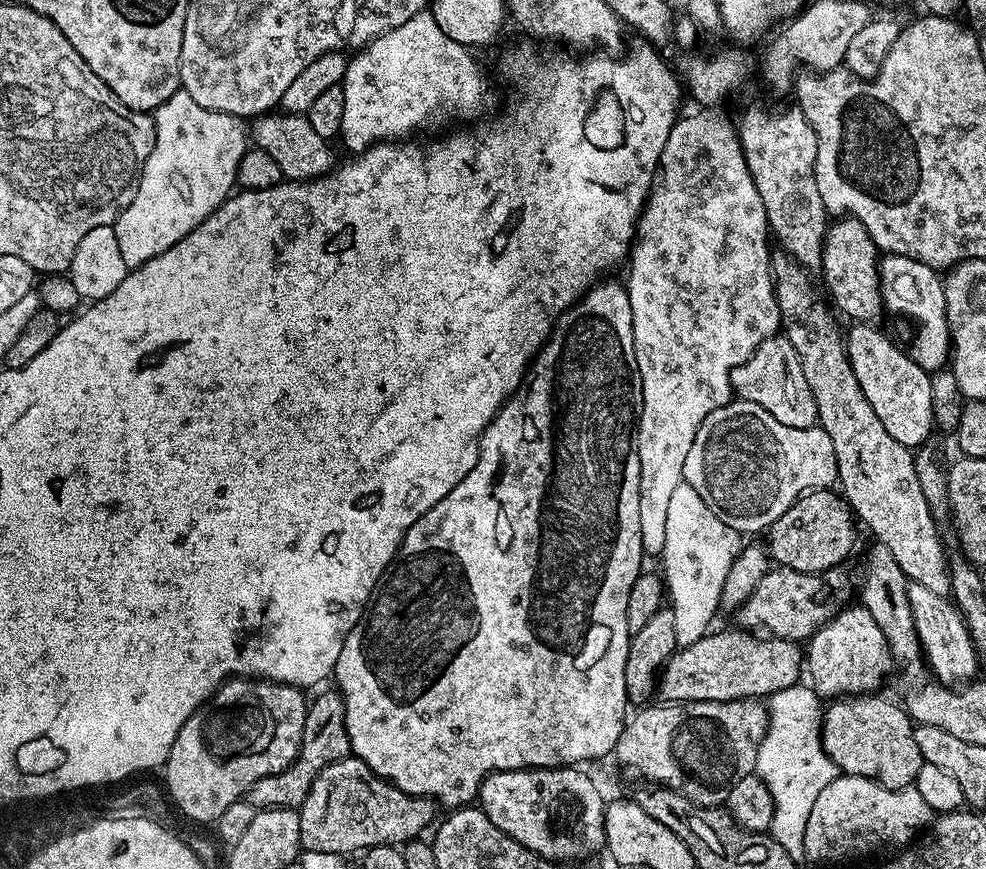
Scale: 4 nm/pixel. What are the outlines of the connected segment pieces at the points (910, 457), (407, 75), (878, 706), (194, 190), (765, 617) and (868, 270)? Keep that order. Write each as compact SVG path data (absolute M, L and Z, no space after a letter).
M783 250L773 251L772 281L776 283L776 301L780 311L782 334L788 339L790 346L798 350L798 358L802 362L802 374L806 374L810 394L814 394L814 402L818 406L819 427L824 428L826 434L830 434L830 443L834 446L836 458L839 491L848 501L848 506L857 521L863 527L865 524L876 535L875 543L886 546L886 550L894 554L894 562L902 566L902 574L906 574L911 583L926 586L926 590L931 590L939 596L951 597L949 562L944 550L944 542L940 539L940 532L936 529L936 523L930 514L930 506L926 506L922 486L918 486L913 449L902 446L902 442L896 441L886 431L886 426L882 426L882 421L879 420L878 414L874 414L870 402L866 402L866 394L862 394L862 386L858 386L858 378L854 375L854 370L848 361L846 340L842 335L842 328L840 332L839 326L836 325L837 317L826 303L821 289L819 287L816 289L808 276L811 276L809 269L802 267L794 257Z
M431 11L414 14L410 22L394 26L386 34L367 41L365 48L348 60L348 69L342 81L346 94L346 107L342 114L342 130L339 139L349 148L349 153L359 154L373 144L400 142L420 128L437 112L440 116L457 116L460 120L472 120L484 112L488 104L488 80L475 60L473 53L463 44L454 42L438 26Z
M853 694L847 698L836 698L832 704L823 709L820 726L820 740L824 744L826 754L837 769L845 776L861 776L870 778L890 790L902 790L913 787L919 770L925 764L922 750L918 750L918 742L914 742L914 721L899 703L883 700L880 694Z
M183 90L175 92L167 102L154 110L156 121L156 145L150 150L150 158L140 171L140 181L136 187L134 198L126 210L117 218L114 225L118 238L118 251L122 253L122 262L126 262L129 270L150 262L158 254L170 250L174 242L186 238L190 230L194 230L218 206L222 206L237 187L236 175L238 162L242 162L245 152L250 147L250 136L246 124L241 117L231 116L218 110L206 110L206 106L198 106L194 98Z
M779 566L765 572L756 589L746 598L734 616L741 629L763 630L769 637L807 642L835 613L841 612L854 596L854 584L840 568L806 574Z
M836 218L829 223L819 271L824 272L823 287L826 292L828 287L827 295L830 300L832 295L831 303L841 317L849 316L852 322L876 322L880 315L885 315L884 299L880 293L878 249L862 222Z

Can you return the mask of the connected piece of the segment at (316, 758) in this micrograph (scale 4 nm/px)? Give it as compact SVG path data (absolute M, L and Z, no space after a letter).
M339 691L320 692L316 697L311 697L306 714L306 726L302 726L302 742L294 762L286 766L278 774L270 774L254 786L250 786L246 798L257 810L265 808L295 808L299 809L300 803L306 798L310 786L314 786L314 778L322 774L330 762L338 762L349 755L348 735L346 734L346 720L344 718L344 697Z

